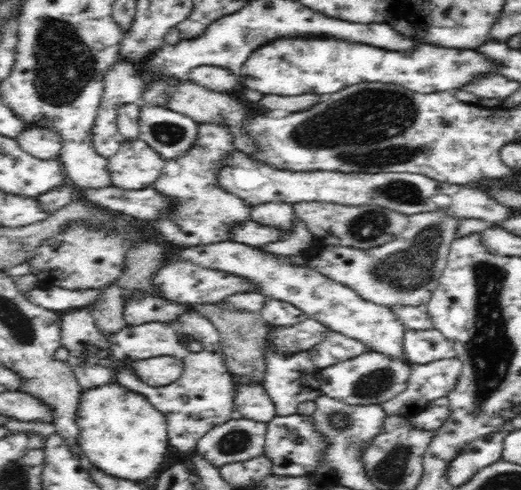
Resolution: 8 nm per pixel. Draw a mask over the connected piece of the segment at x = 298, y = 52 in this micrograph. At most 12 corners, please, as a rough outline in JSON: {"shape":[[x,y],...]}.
{"shape":[[277,39],[241,67],[265,95],[394,83],[456,91],[495,73],[481,53]]}

